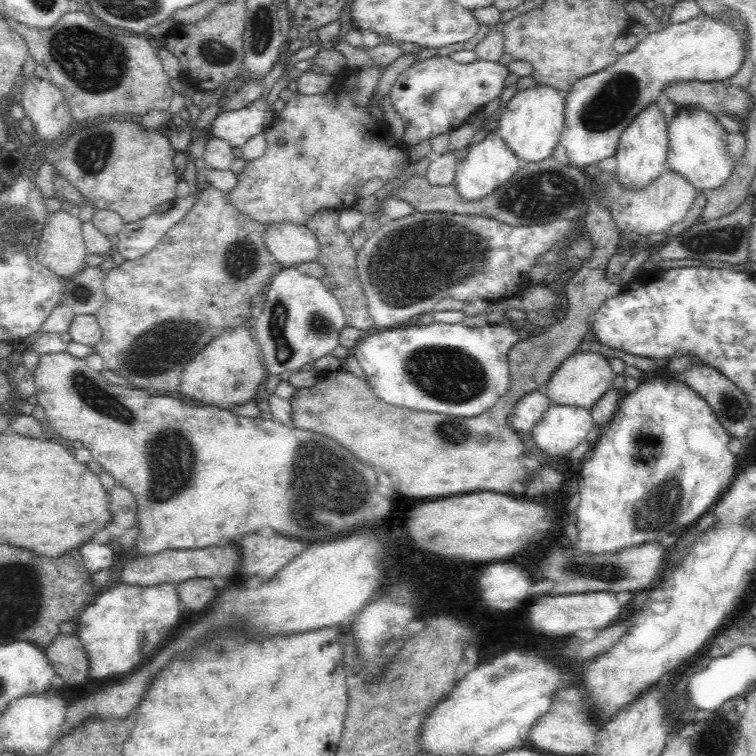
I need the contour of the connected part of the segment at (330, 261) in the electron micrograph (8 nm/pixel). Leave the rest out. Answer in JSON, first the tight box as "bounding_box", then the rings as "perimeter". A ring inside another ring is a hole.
{"bounding_box":[306,210,376,332],"perimeter":[[[324,210],[324,212],[316,212],[308,222],[306,228],[310,228],[320,244],[320,256],[316,258],[318,264],[324,266],[326,276],[322,278],[324,286],[340,300],[342,308],[344,308],[344,316],[346,316],[346,326],[358,328],[362,332],[366,332],[366,328],[372,328],[376,322],[372,320],[370,312],[368,312],[368,298],[364,294],[364,288],[360,284],[360,276],[358,276],[358,266],[356,266],[356,250],[350,244],[350,238],[340,230],[338,226],[338,218],[340,218],[340,210]]]}

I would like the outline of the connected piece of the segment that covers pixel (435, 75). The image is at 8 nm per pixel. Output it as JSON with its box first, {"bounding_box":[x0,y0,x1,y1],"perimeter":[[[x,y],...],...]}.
{"bounding_box":[390,56,510,146],"perimeter":[[[436,56],[416,62],[412,68],[400,74],[390,88],[394,108],[404,118],[404,122],[410,122],[404,130],[402,142],[414,146],[422,140],[450,134],[452,130],[462,126],[472,112],[484,110],[488,102],[502,94],[502,84],[508,74],[510,72],[506,66],[490,60],[458,64],[450,56]]]}

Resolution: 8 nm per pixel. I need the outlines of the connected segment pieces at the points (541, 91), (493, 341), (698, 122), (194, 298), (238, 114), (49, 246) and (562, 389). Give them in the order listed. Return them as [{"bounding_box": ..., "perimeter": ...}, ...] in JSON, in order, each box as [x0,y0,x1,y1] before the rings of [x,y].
[{"bounding_box":[496,86,566,164],"perimeter":[[[534,86],[516,92],[516,96],[504,108],[496,130],[504,146],[508,146],[522,164],[540,164],[542,160],[552,158],[566,124],[566,96],[566,92],[558,92],[550,86]]]},{"bounding_box":[354,322,520,418],"perimeter":[[[506,322],[506,326],[484,326],[468,328],[464,324],[428,324],[428,326],[408,326],[392,328],[378,334],[372,334],[360,340],[354,348],[354,356],[366,372],[366,380],[374,394],[400,408],[410,408],[418,412],[438,412],[446,416],[472,418],[488,412],[512,384],[508,350],[520,342],[516,326]]]},{"bounding_box":[668,108,738,192],"perimeter":[[[680,108],[668,122],[668,170],[680,174],[690,182],[696,192],[712,192],[730,180],[738,160],[732,156],[728,146],[728,132],[714,120],[720,114],[704,112],[704,108]]]},{"bounding_box":[92,184,284,394],"perimeter":[[[212,184],[200,194],[196,206],[168,230],[154,250],[136,260],[124,260],[118,266],[114,264],[102,280],[108,300],[96,314],[102,340],[92,348],[92,352],[102,358],[104,370],[120,374],[136,384],[136,388],[154,394],[158,394],[158,390],[178,390],[186,364],[200,354],[208,340],[214,340],[228,328],[238,328],[240,324],[250,322],[254,316],[250,298],[262,294],[272,282],[272,276],[284,268],[266,248],[264,234],[266,224],[238,212],[228,196]]]},{"bounding_box":[212,96,268,148],"perimeter":[[[268,96],[258,98],[256,102],[236,108],[236,110],[220,110],[220,114],[212,122],[212,136],[226,140],[232,148],[242,148],[246,140],[260,134],[264,128],[264,118],[268,108]]]},{"bounding_box":[38,212,86,282],"perimeter":[[[56,212],[50,216],[48,226],[42,230],[38,244],[38,260],[58,278],[68,282],[86,268],[86,240],[78,214]]]},{"bounding_box":[542,352,616,410],"perimeter":[[[578,352],[574,356],[570,356],[568,360],[564,360],[564,364],[560,368],[556,368],[556,372],[552,374],[552,378],[548,380],[548,384],[542,390],[542,396],[546,396],[552,406],[576,406],[576,408],[586,408],[592,410],[594,404],[598,404],[598,400],[612,388],[616,374],[612,374],[608,358],[604,358],[602,354],[596,352]]]}]

